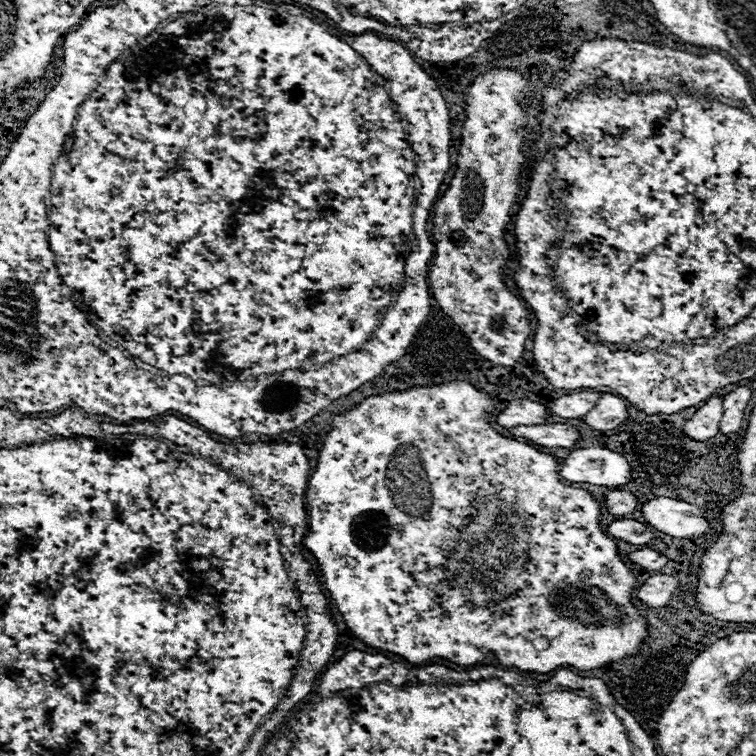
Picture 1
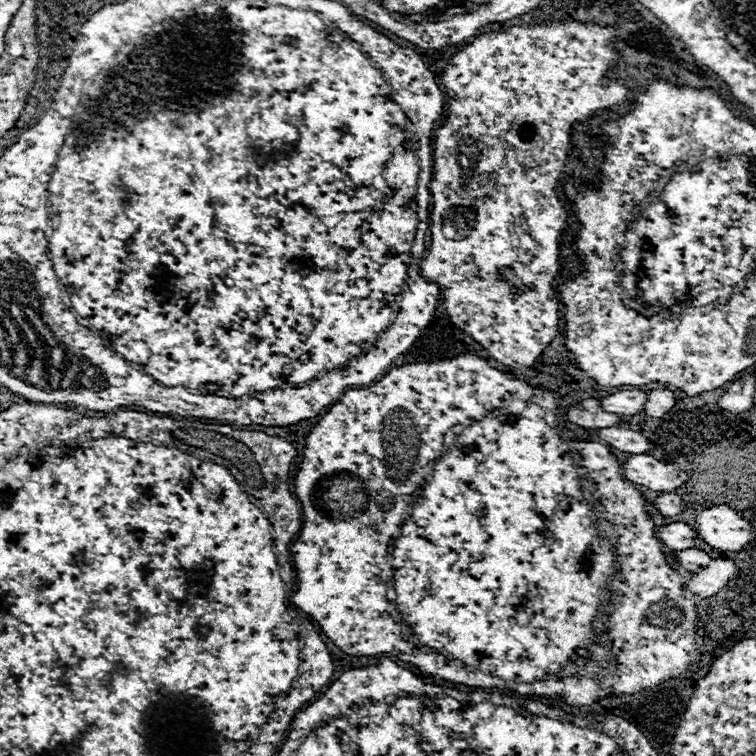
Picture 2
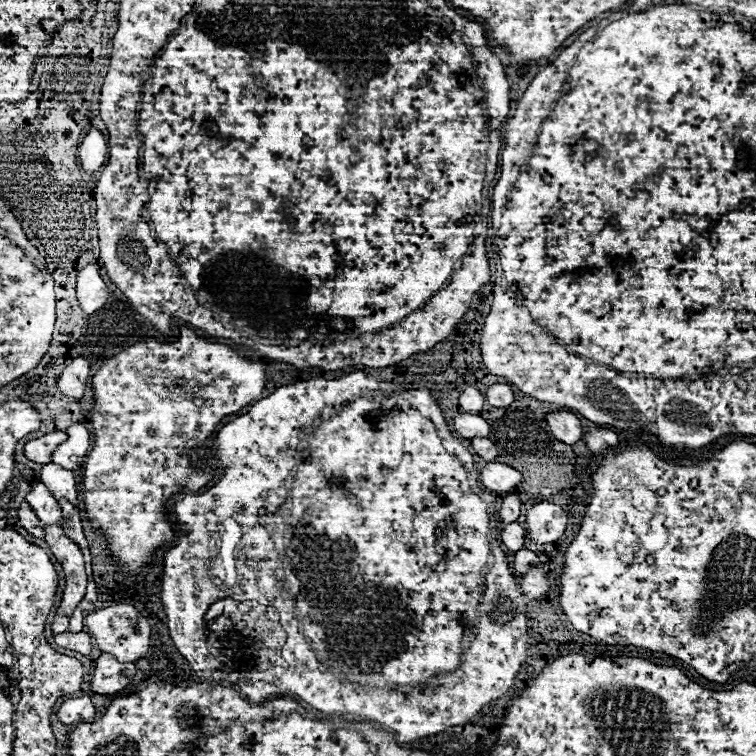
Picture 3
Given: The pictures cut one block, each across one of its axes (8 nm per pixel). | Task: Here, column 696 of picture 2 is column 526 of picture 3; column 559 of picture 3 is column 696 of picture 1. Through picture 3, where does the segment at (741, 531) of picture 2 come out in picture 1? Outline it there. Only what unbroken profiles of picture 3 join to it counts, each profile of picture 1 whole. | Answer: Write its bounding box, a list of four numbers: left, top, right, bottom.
[642,498,710,538]

